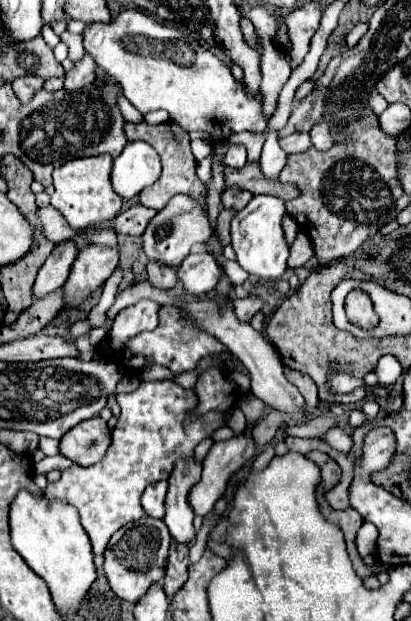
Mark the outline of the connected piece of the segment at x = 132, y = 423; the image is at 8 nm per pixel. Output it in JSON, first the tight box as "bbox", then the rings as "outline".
{"bbox":[45,380,225,556],"outline":[[[143,380],[137,390],[117,394],[117,402],[121,406],[121,416],[111,432],[111,446],[105,458],[87,468],[71,464],[61,472],[57,482],[49,482],[45,488],[47,498],[63,498],[79,510],[81,526],[91,540],[95,556],[105,554],[109,538],[121,526],[135,522],[145,514],[139,500],[145,486],[167,480],[177,458],[191,456],[193,448],[203,438],[209,438],[213,430],[225,424],[225,414],[205,414],[201,418],[189,416],[197,402],[195,392],[181,388],[175,380]]]}

